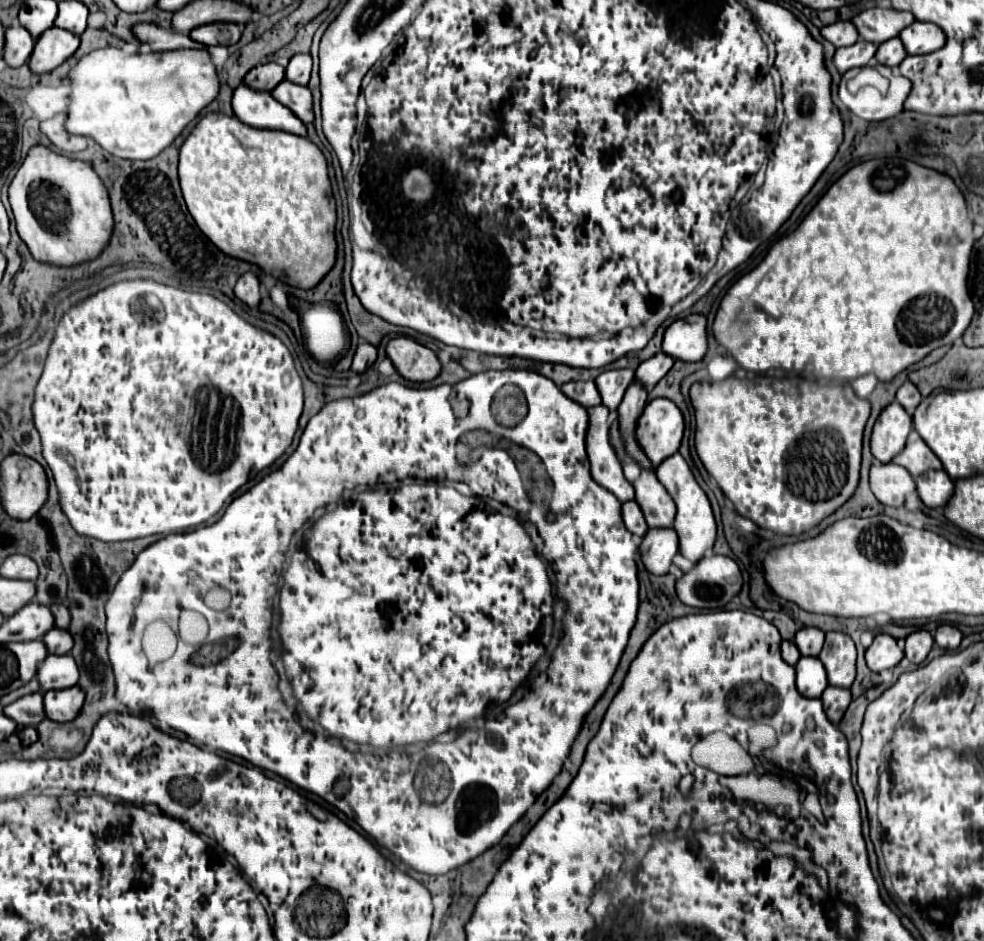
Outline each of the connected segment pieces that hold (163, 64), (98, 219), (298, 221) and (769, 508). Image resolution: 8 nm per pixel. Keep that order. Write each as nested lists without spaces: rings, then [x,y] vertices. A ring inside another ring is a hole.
[[[106,46],[88,52],[68,74],[70,102],[64,130],[94,140],[100,148],[124,160],[158,156],[208,106],[220,88],[216,68],[206,50],[174,50],[126,54]]]
[[[34,146],[10,184],[10,206],[20,238],[40,262],[72,266],[96,258],[108,244],[114,220],[108,192],[88,162]]]
[[[208,112],[196,126],[194,130],[188,134],[188,138],[184,140],[184,144],[180,146],[180,162],[178,162],[178,176],[180,176],[180,188],[182,188],[182,196],[186,200],[186,206],[192,214],[192,218],[196,220],[198,228],[228,256],[258,264],[264,272],[272,274],[274,278],[296,286],[296,288],[314,288],[324,274],[334,266],[336,260],[336,238],[334,238],[334,226],[336,226],[336,204],[332,198],[332,190],[330,190],[330,178],[328,178],[328,168],[326,168],[326,158],[322,156],[320,148],[310,142],[304,136],[296,136],[290,132],[282,132],[282,130],[260,130],[260,128],[252,128],[244,122],[240,122],[236,116],[228,116],[224,112]]]
[[[734,376],[722,380],[722,382],[698,382],[690,388],[692,406],[696,412],[696,452],[704,464],[704,468],[710,472],[710,476],[718,482],[722,492],[732,500],[736,512],[740,516],[750,518],[756,526],[772,532],[780,532],[784,536],[798,536],[812,528],[816,528],[824,518],[834,514],[840,506],[844,506],[856,492],[858,480],[860,480],[860,460],[862,460],[862,432],[866,426],[866,420],[870,416],[870,402],[862,400],[854,394],[850,384],[826,384],[820,386],[816,382],[802,378],[768,378],[768,376],[752,376],[738,380]]]

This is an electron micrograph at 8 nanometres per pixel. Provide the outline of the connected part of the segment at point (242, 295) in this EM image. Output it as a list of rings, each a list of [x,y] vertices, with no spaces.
[[[244,272],[234,286],[234,294],[242,302],[246,302],[248,306],[258,306],[258,302],[260,302],[260,282],[258,282],[256,274]]]

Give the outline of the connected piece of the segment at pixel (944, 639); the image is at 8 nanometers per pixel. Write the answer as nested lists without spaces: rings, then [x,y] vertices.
[[[942,624],[942,626],[938,626],[938,630],[934,634],[934,640],[944,650],[956,650],[962,642],[962,632],[956,626]]]

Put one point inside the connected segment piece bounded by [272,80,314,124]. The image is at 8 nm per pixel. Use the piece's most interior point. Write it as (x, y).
(298, 98)

